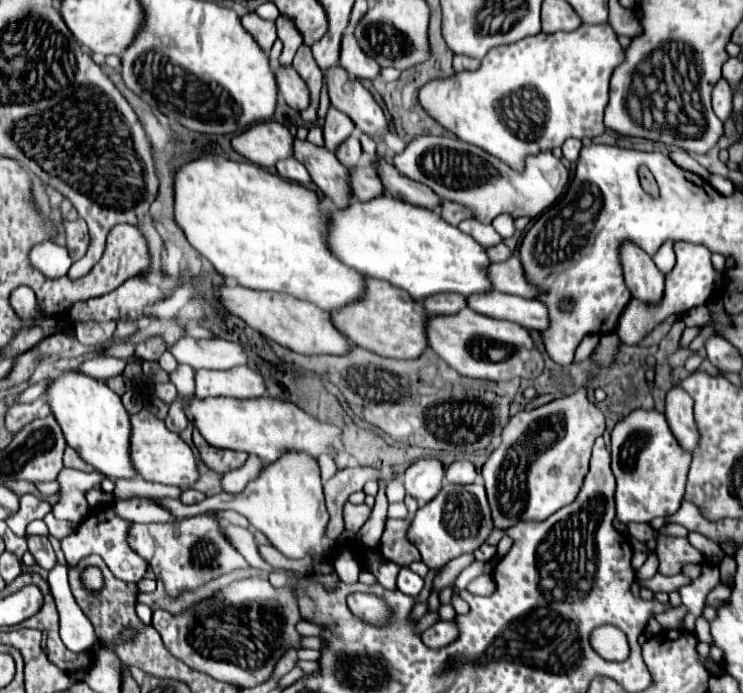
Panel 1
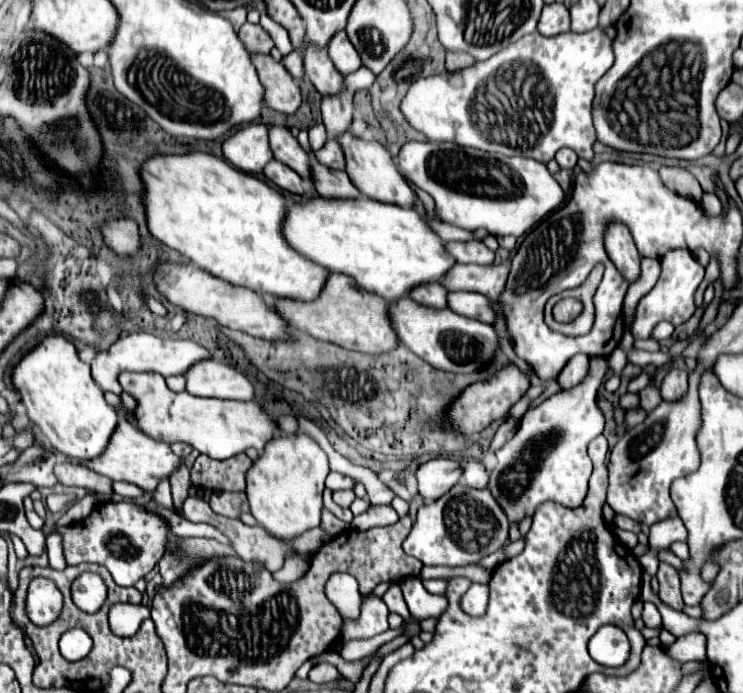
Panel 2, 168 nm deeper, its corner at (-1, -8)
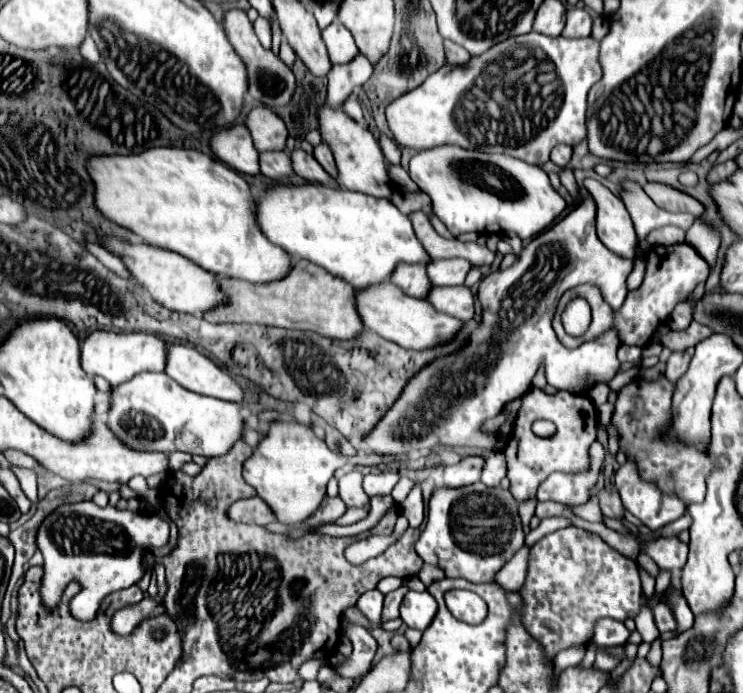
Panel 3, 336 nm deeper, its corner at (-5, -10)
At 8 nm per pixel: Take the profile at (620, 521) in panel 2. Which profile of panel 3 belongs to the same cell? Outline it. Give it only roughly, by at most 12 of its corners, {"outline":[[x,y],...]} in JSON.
{"outline":[[600,489],[602,513],[618,519],[624,513],[616,491]]}

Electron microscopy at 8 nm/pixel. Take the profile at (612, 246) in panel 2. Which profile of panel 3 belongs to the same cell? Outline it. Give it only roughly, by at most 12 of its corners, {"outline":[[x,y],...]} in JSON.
{"outline":[[584,179],[596,203],[596,231],[614,253],[634,259],[638,241],[626,205],[606,185]]}

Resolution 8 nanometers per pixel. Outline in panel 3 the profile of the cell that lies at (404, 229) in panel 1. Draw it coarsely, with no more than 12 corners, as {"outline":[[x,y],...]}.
{"outline":[[270,185],[256,223],[354,289],[428,263],[388,199]]}

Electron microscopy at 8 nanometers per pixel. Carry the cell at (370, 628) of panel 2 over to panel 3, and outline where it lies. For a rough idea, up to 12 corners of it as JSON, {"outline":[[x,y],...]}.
{"outline":[[378,589],[366,591],[356,606],[370,621],[378,621],[384,598]]}

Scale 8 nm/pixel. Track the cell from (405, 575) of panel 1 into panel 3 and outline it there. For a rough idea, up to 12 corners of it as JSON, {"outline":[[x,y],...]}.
{"outline":[[408,591],[400,619],[424,631],[438,605],[428,591]]}

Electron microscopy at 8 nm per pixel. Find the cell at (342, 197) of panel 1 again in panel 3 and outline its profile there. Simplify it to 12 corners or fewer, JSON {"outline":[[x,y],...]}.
{"outline":[[268,107],[244,123],[258,151],[286,147],[286,125]]}

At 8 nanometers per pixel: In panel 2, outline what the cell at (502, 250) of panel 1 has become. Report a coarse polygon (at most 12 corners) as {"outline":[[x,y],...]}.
{"outline":[[480,241],[446,243],[458,263],[492,265],[494,251]]}

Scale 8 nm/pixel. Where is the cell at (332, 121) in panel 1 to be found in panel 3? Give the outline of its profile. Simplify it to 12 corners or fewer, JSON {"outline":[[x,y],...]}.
{"outline":[[364,55],[328,71],[330,107],[340,107],[372,75]]}

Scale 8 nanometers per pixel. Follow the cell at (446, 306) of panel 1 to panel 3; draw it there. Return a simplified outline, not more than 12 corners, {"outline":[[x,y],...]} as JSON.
{"outline":[[398,263],[390,281],[424,299],[432,289],[422,263]]}

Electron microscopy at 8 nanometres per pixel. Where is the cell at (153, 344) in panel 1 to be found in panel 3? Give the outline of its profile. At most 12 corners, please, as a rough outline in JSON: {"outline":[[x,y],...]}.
{"outline":[[300,257],[278,281],[222,277],[210,323],[352,339],[352,285]]}

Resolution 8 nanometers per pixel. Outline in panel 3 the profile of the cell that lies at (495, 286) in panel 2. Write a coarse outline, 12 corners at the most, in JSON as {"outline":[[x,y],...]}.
{"outline":[[466,259],[430,261],[434,285],[462,285],[470,263]]}

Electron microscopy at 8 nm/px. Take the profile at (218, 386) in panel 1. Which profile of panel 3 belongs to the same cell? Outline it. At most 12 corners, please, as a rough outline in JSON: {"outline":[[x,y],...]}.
{"outline":[[166,345],[166,375],[188,391],[242,401],[240,385],[190,345]]}

